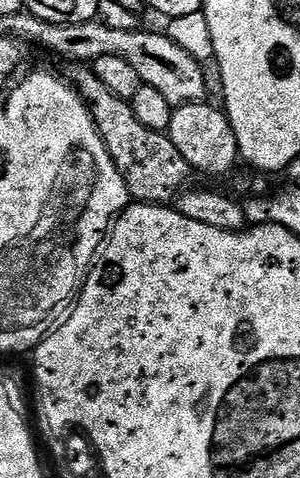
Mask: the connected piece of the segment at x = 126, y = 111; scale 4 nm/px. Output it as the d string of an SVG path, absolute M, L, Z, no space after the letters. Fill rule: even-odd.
M94 66L72 67L75 68L72 69L71 75L69 74L70 82L79 92L79 96L87 102L87 108L97 125L99 135L105 141L105 149L109 149L117 169L123 174L130 198L140 203L170 204L188 186L187 178L192 178L193 175L185 157L177 153L177 145L173 145L171 138L164 132L141 125L141 121L137 121L137 113L133 113L130 102L117 97L117 93L113 93L101 81Z

